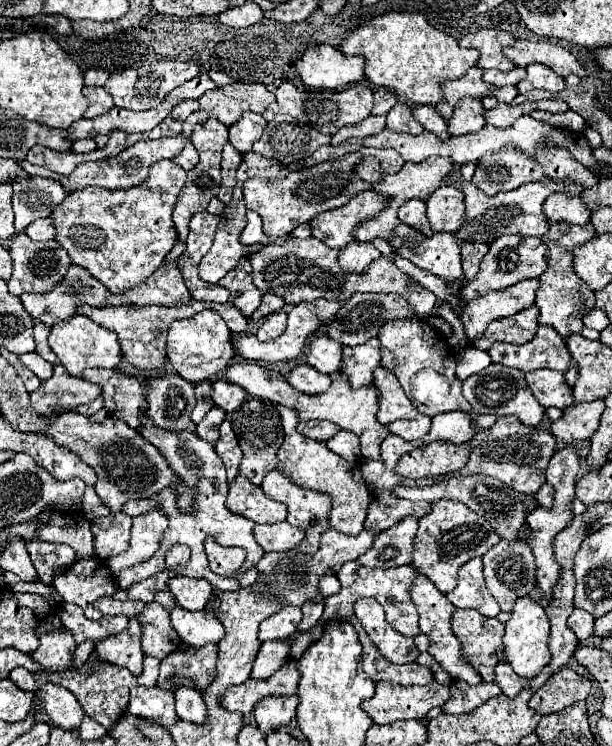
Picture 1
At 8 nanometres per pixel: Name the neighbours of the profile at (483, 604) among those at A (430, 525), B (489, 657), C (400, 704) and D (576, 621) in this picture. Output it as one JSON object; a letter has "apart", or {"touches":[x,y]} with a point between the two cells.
{"A":{"touches":[458,571]},"B":{"touches":[477,611]},"C":"apart","D":"apart"}

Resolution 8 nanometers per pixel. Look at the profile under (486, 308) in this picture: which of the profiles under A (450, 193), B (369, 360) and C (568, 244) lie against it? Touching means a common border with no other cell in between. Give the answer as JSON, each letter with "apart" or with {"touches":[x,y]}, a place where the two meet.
{"A":"apart","B":"apart","C":{"touches":[536,291]}}

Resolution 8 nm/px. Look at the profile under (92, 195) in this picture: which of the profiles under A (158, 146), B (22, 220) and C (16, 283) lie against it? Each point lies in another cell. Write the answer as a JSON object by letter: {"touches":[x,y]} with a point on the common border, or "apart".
{"A":{"touches":[123,188]},"B":{"touches":[58,205]},"C":{"touches":[64,250]}}

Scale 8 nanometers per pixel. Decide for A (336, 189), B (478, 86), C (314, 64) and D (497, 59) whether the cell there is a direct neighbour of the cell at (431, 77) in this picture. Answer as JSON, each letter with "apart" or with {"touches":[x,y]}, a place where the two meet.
{"A":"apart","B":{"touches":[451,80]},"C":{"touches":[356,55]},"D":{"touches":[472,48]}}

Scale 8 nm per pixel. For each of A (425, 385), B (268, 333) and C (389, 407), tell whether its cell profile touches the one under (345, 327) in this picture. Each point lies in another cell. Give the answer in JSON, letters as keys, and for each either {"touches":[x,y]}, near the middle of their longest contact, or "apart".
{"A":{"touches":[397,318]},"B":"apart","C":"apart"}

